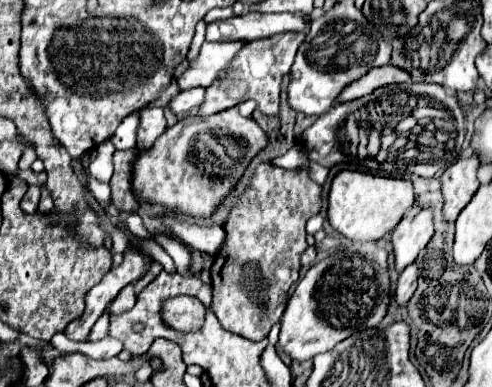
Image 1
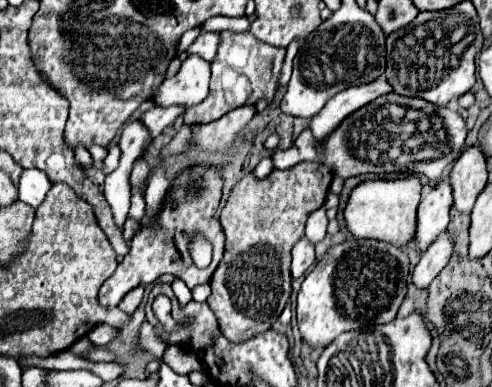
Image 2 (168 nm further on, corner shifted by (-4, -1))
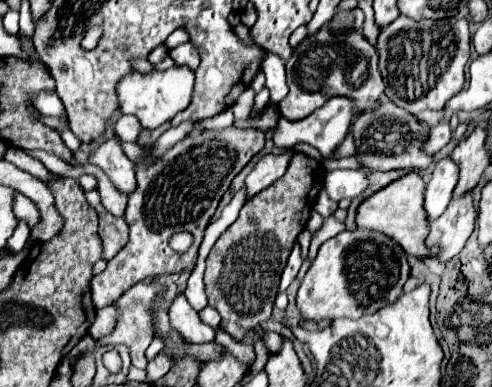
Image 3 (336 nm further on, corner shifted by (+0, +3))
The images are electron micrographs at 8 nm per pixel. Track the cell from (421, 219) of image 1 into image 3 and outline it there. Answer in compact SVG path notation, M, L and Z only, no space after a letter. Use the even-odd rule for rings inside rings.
M450 156L442 158L434 172L432 172L432 180L426 186L426 212L428 212L428 220L436 220L448 206L450 198L452 198L452 190L458 182L458 166L450 160Z

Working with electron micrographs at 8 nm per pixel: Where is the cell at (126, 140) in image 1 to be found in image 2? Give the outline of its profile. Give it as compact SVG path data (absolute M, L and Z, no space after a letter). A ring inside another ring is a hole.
M118 144L110 146L110 152L108 152L106 160L104 160L104 172L106 172L106 174L108 174L108 172L112 172L112 170L118 166L118 162L120 162L120 156L122 156L122 152L120 152L120 146L118 146Z

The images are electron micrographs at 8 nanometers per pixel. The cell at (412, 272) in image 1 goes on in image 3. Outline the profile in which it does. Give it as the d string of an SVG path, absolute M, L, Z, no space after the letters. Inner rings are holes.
M472 192L452 198L446 212L430 224L428 246L436 250L432 256L438 262L452 260L470 238L476 224L476 210L472 206Z

